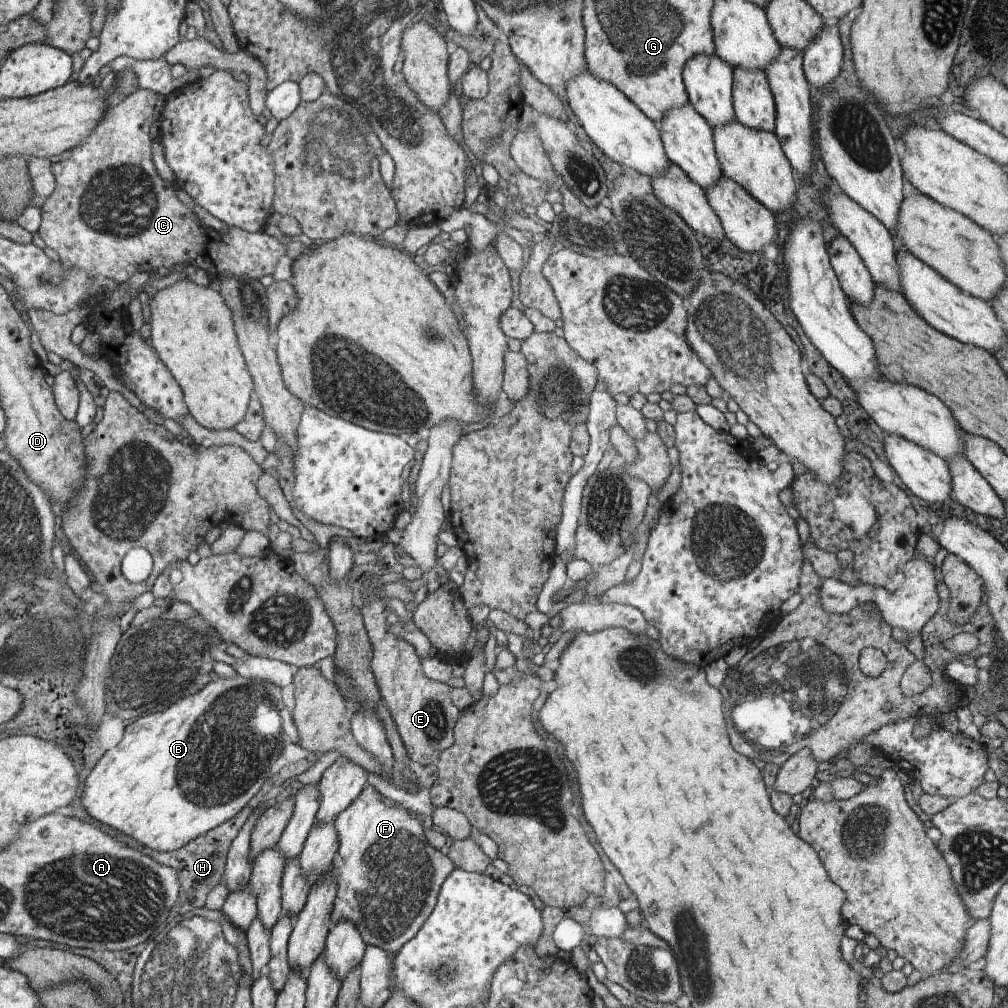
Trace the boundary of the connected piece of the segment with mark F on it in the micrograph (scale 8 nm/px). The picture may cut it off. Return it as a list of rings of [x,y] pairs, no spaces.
[[[371,784],[338,814],[334,826],[340,842],[330,868],[338,882],[332,925],[350,920],[366,945],[382,947],[394,956],[420,932],[437,906],[441,886],[457,864],[445,850],[434,848],[412,814],[386,806]]]

